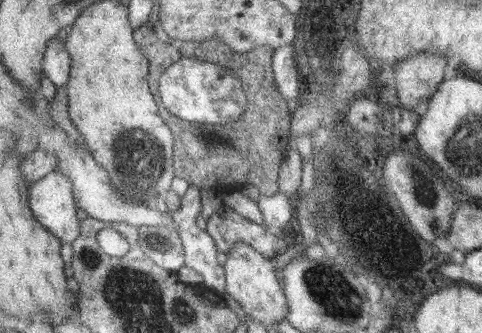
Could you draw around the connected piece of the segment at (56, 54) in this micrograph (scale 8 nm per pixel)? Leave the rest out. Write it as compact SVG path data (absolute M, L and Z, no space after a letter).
M57 37L49 43L49 51L45 53L45 77L49 77L59 89L67 89L73 71L73 59L65 45L65 39Z

